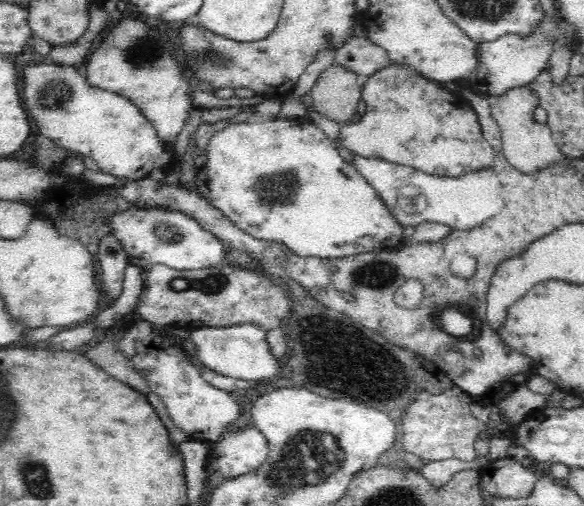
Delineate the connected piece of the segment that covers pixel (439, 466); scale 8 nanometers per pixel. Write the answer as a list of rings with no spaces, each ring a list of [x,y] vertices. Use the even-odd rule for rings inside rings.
[[[489,454],[485,457],[478,455],[476,460],[472,460],[472,462],[463,462],[459,458],[429,461],[421,468],[420,472],[432,486],[442,488],[454,478],[456,472],[460,472],[464,468],[479,469],[483,463],[488,462],[488,458]]]

